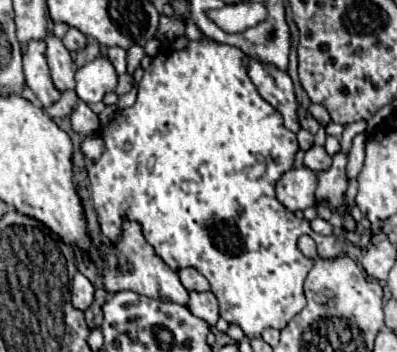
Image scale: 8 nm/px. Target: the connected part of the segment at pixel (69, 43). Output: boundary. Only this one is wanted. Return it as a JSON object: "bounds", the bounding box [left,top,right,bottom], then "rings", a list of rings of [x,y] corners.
{"bounds":[63,27,87,52],"rings":[[[71,27],[71,29],[65,33],[65,37],[63,37],[63,45],[65,45],[70,52],[83,49],[83,47],[85,47],[85,43],[87,43],[85,35],[83,35],[79,29],[73,29],[73,27]]]}

